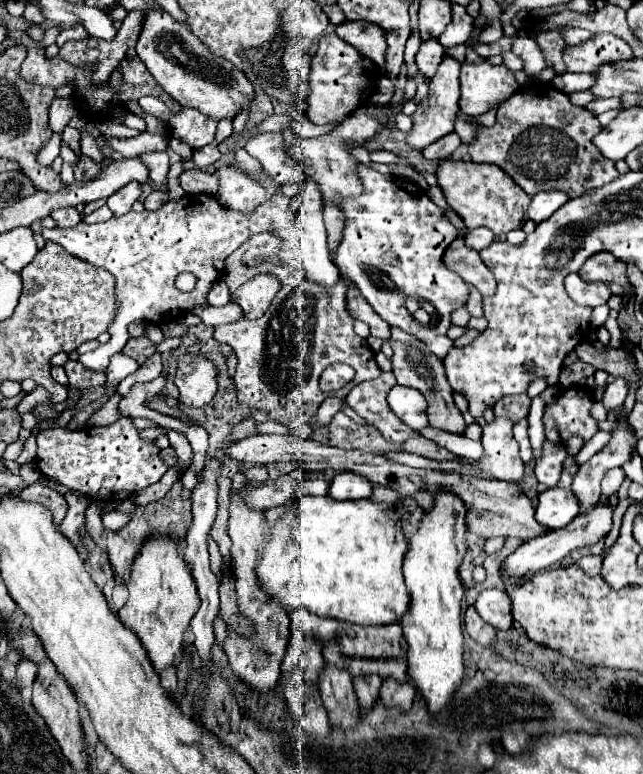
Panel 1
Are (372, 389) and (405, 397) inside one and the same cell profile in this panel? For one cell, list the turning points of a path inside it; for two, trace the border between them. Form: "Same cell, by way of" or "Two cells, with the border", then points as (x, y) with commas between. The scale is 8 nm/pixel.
Two cells, with the border (397, 384), (387, 394), (388, 405), (407, 426), (410, 426), (413, 430), (420, 431)

